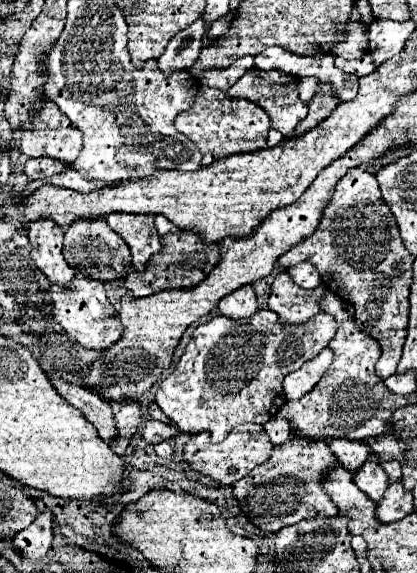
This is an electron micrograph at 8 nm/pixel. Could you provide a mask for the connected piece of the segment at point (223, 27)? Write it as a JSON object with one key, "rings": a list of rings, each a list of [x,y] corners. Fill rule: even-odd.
{"rings":[[[224,16],[219,18],[211,25],[208,34],[209,36],[212,36],[212,38],[218,38],[218,36],[222,36],[222,34],[225,34],[228,31],[229,27],[230,27],[230,19]]]}

